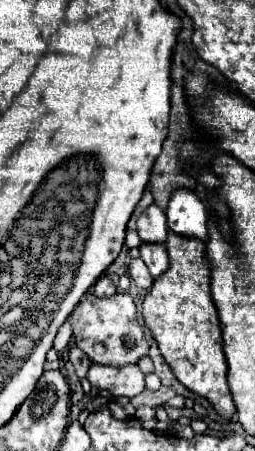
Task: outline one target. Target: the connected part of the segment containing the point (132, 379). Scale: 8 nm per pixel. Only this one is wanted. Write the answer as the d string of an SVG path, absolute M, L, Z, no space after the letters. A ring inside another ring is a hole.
M92 364L88 370L88 382L96 390L108 390L114 396L126 396L126 398L132 398L146 388L144 374L138 366L112 368Z

